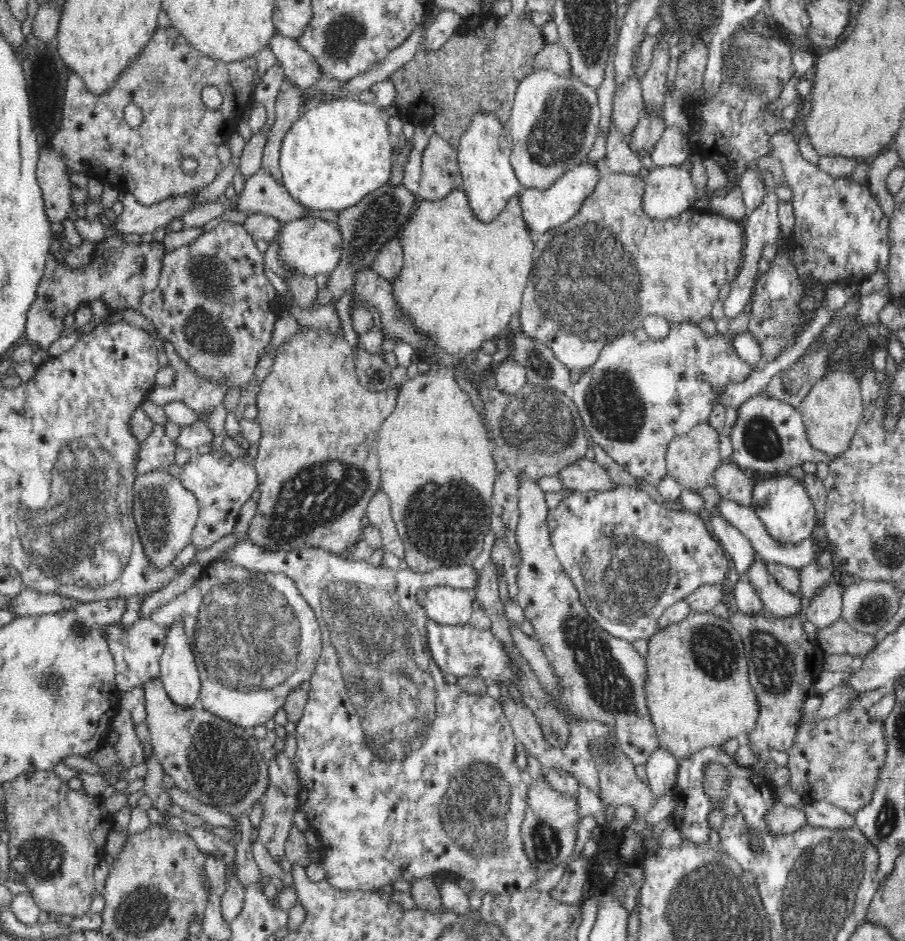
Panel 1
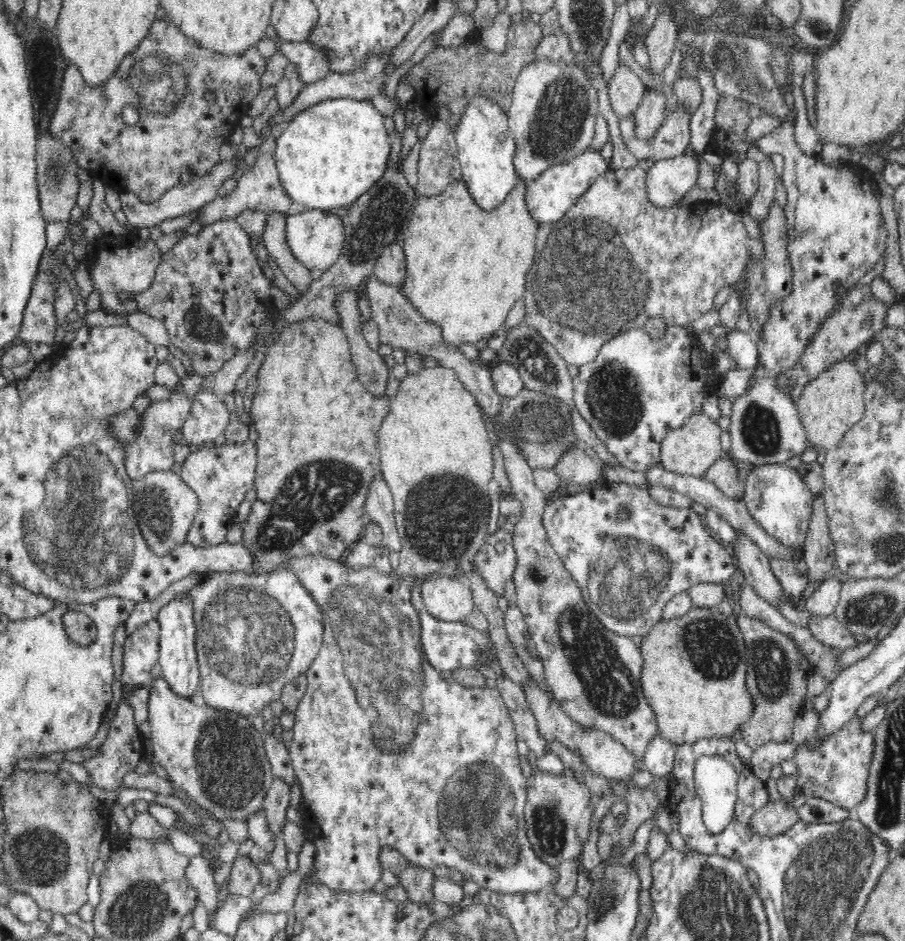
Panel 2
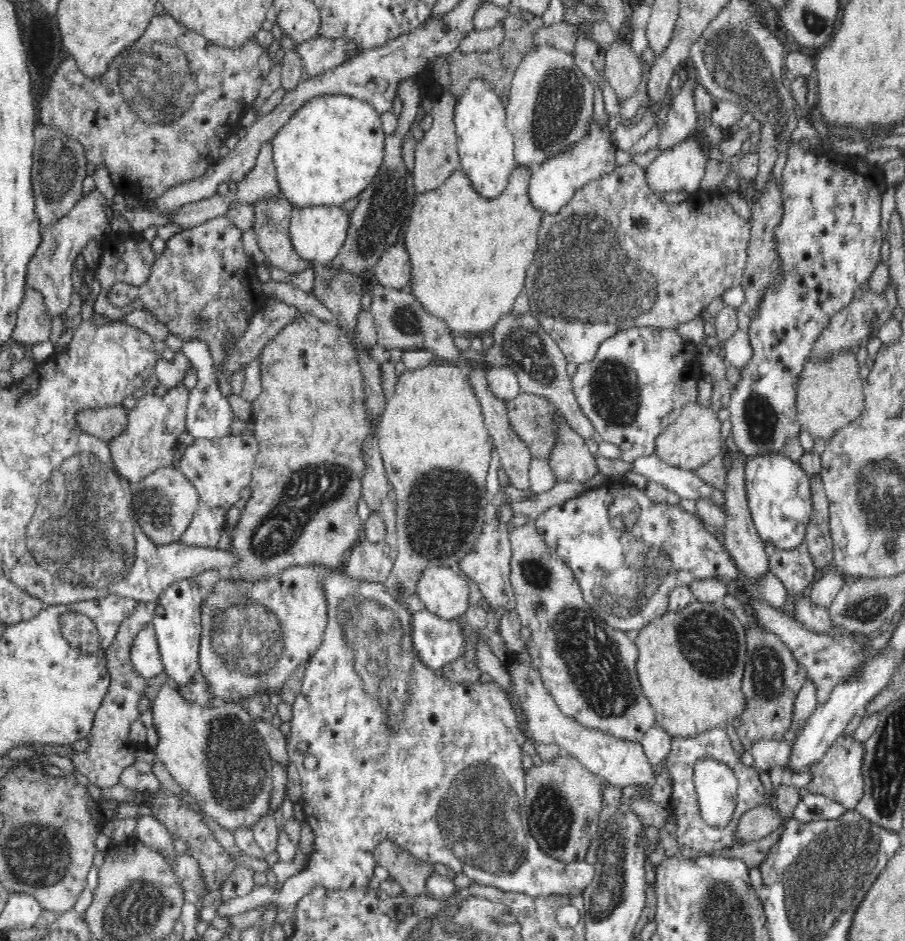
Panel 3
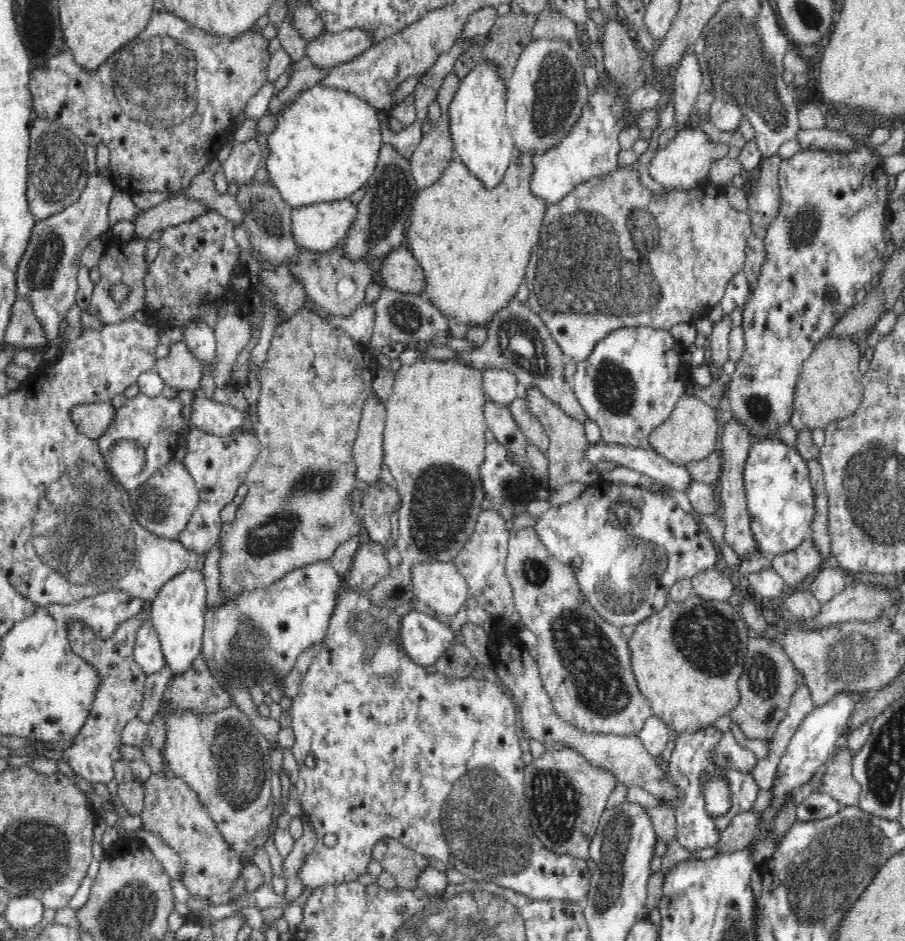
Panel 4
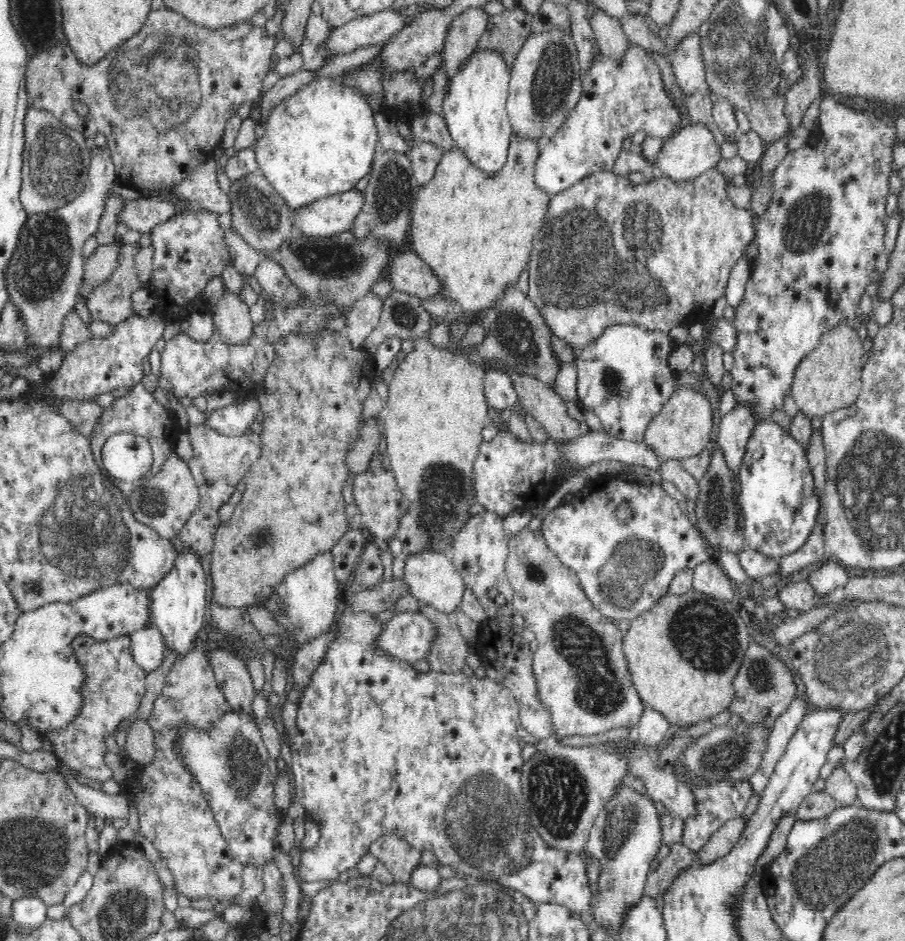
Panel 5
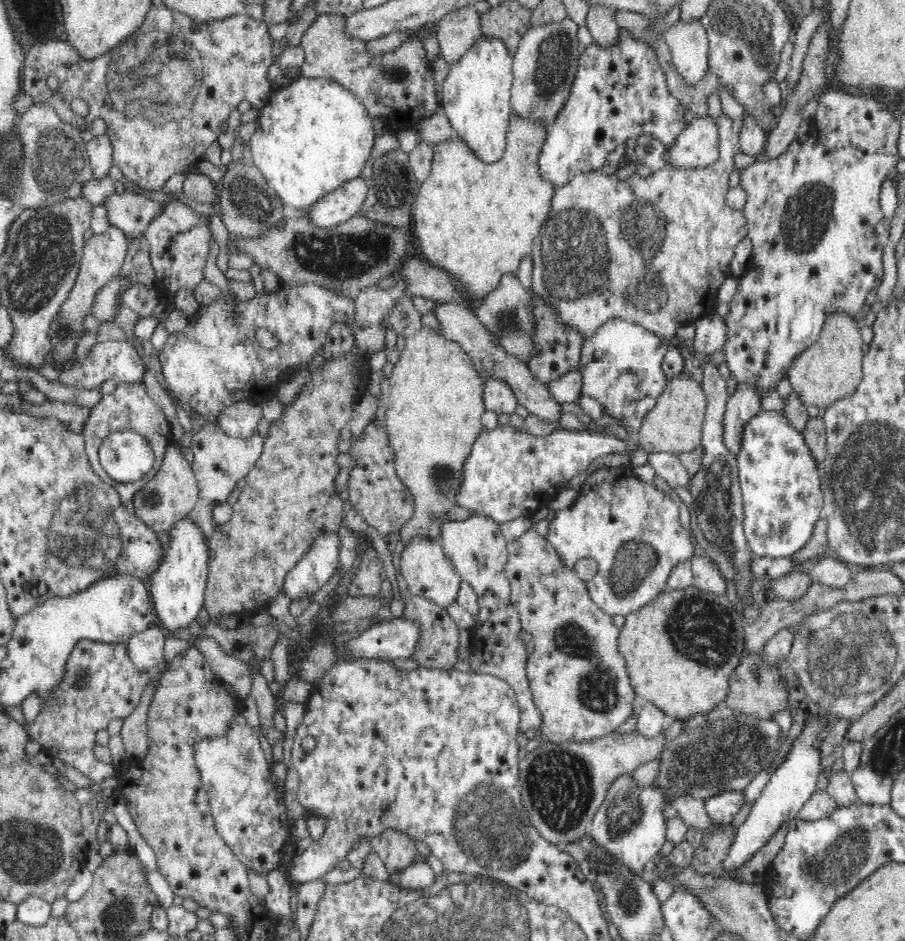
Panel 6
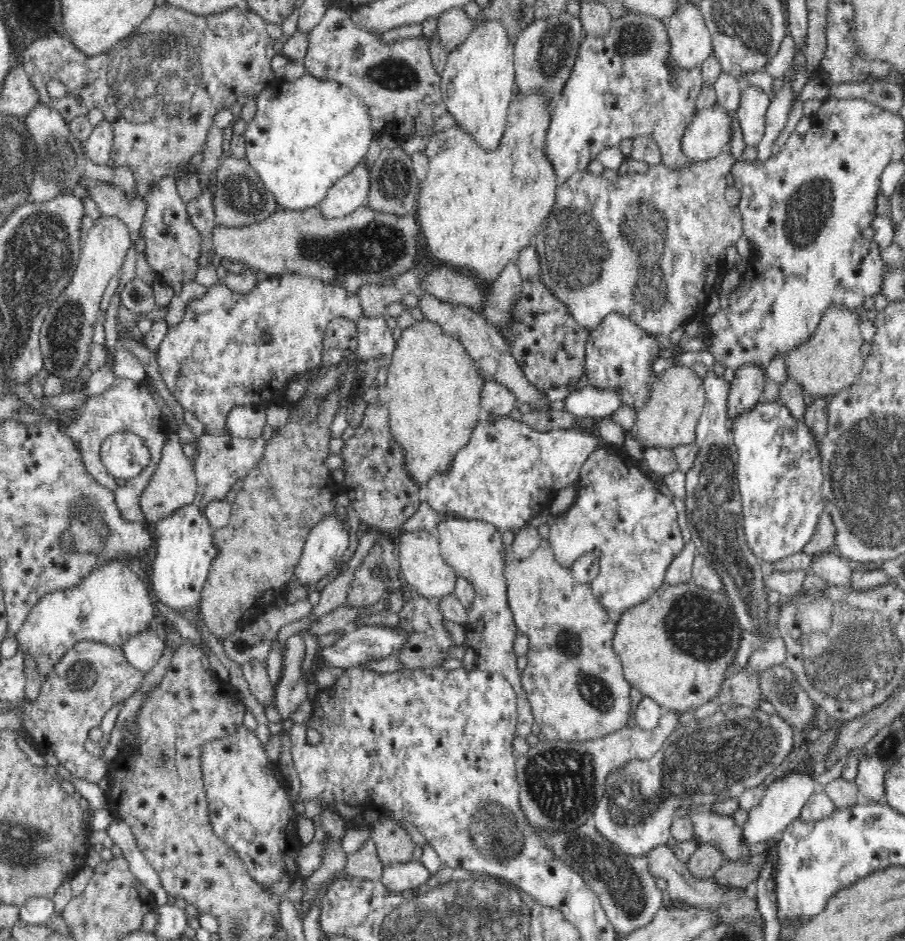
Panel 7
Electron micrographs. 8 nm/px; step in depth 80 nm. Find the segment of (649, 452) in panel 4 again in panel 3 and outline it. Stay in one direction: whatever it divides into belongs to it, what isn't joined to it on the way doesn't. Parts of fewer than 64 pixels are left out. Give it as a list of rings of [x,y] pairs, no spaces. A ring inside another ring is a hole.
[[[655,452],[639,455],[631,462],[631,466],[634,472],[643,474],[652,482],[662,484],[664,488],[672,490],[681,498],[688,498],[688,500],[711,498],[722,511],[726,508],[724,495],[720,489],[702,481],[694,471],[671,466]]]

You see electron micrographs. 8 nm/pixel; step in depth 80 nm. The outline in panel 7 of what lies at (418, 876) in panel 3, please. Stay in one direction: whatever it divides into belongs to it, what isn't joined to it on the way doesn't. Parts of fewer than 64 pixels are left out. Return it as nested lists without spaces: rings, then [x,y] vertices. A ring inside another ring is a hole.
[[[380,818],[370,829],[373,844],[376,845],[377,855],[383,866],[416,860],[412,856],[414,844],[400,824]]]

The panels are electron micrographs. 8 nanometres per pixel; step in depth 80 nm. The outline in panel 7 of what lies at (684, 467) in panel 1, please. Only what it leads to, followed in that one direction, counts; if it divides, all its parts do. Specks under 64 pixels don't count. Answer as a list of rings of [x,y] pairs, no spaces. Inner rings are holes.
[[[672,366],[657,374],[651,384],[647,402],[639,408],[635,416],[637,440],[644,448],[674,449],[682,444],[692,444],[698,420],[706,402],[703,380],[700,379],[692,366]]]

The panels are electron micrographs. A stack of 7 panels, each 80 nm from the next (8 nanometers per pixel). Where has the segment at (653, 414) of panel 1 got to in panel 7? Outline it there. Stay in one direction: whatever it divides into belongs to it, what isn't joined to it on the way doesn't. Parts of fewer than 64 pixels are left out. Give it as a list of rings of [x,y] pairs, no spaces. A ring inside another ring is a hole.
[[[612,313],[602,318],[589,337],[585,350],[585,375],[590,385],[601,387],[602,390],[618,386],[622,405],[628,405],[636,411],[642,408],[647,402],[651,384],[657,377],[657,373],[652,371],[652,364],[661,350],[656,335],[638,328],[624,315]]]

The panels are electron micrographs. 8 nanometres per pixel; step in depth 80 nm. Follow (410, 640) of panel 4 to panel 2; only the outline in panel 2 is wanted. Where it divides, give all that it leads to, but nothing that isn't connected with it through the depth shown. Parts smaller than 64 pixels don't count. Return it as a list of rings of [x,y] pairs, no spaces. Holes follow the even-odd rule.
[[[426,611],[420,614],[421,621],[421,644],[420,649],[424,658],[437,671],[453,672],[458,668],[480,668],[482,664],[492,668],[492,662],[496,662],[494,654],[494,645],[486,633],[480,632],[466,623],[456,625],[454,623],[438,620]],[[491,648],[491,649],[490,649]]]

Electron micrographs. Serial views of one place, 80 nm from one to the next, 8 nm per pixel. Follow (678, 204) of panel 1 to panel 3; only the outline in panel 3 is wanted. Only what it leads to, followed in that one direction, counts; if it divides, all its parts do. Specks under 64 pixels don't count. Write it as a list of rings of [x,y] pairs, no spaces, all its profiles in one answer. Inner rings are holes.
[[[693,134],[678,145],[662,150],[645,170],[645,177],[653,194],[662,197],[664,192],[689,193],[700,189],[708,160],[706,145],[702,145],[700,138]]]

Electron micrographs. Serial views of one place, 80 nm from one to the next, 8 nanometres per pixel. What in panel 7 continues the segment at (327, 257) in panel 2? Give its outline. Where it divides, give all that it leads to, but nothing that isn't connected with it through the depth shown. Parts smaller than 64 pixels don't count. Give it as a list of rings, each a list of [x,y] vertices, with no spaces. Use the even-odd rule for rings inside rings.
[[[366,157],[330,187],[327,196],[318,205],[326,217],[352,214],[368,202],[370,175],[365,160]]]

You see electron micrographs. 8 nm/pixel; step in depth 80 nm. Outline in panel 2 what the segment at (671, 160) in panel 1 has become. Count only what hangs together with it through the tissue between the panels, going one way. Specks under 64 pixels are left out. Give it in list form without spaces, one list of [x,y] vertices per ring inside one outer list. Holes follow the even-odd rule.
[[[683,104],[678,105],[676,113],[666,115],[664,124],[660,126],[655,138],[650,142],[650,154],[655,160],[678,156],[679,153],[686,152],[686,148],[691,144],[691,114]]]

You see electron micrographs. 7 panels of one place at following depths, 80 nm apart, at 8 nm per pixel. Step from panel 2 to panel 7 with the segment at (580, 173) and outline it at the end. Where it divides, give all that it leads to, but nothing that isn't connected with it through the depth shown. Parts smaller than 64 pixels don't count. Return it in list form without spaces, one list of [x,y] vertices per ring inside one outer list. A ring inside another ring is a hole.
[[[627,9],[627,15],[611,21],[611,28],[603,36],[586,34],[580,42],[578,56],[571,69],[570,77],[563,92],[558,96],[550,114],[549,130],[546,136],[545,152],[561,185],[578,171],[586,171],[586,166],[594,162],[597,154],[604,148],[619,146],[623,140],[634,140],[640,137],[652,138],[660,147],[662,163],[678,169],[691,166],[692,157],[688,157],[683,147],[686,128],[694,118],[696,100],[702,90],[703,79],[700,70],[678,72],[678,84],[674,86],[670,72],[666,68],[669,36],[666,28],[656,16],[650,13]]]

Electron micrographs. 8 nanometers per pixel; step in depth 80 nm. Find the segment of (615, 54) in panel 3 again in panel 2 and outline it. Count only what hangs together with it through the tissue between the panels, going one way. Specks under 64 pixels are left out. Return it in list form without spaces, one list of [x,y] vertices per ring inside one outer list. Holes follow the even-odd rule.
[[[620,62],[614,77],[608,84],[608,89],[610,105],[619,118],[632,116],[632,114],[634,114],[638,109],[646,91],[646,87],[642,84],[642,80],[640,80],[640,78],[638,78],[638,76],[632,72],[629,67],[620,65]]]

